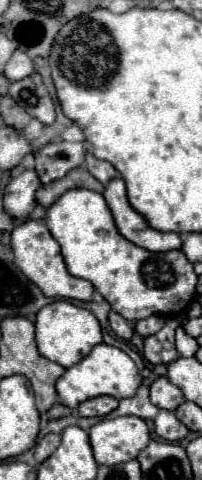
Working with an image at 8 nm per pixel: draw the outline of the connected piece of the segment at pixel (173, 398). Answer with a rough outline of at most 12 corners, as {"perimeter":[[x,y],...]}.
{"perimeter":[[168,377],[150,385],[150,401],[160,409],[174,411],[184,401],[180,387]]}

